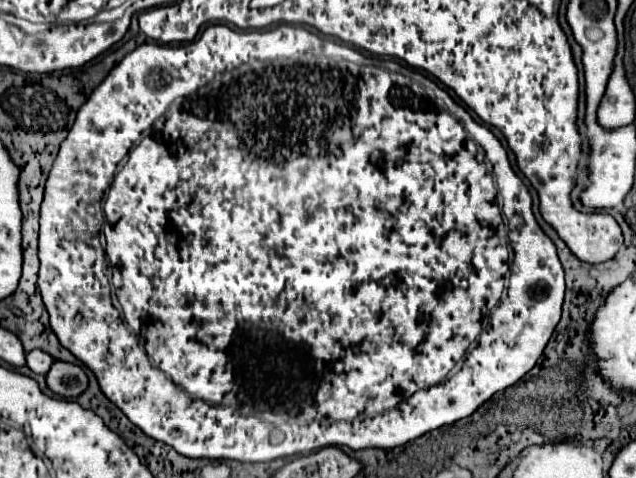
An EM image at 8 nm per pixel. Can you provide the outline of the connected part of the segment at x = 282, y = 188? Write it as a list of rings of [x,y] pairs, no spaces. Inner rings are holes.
[[[212,24],[203,30],[203,34],[195,42],[179,44],[179,46],[161,46],[161,44],[141,44],[137,50],[127,54],[111,72],[109,76],[93,90],[93,94],[87,98],[87,102],[79,108],[79,114],[75,118],[73,128],[69,130],[67,138],[61,142],[61,150],[53,162],[53,168],[49,172],[49,178],[45,182],[45,198],[41,204],[39,214],[39,268],[38,288],[43,296],[43,304],[49,312],[49,324],[59,338],[61,346],[67,348],[77,360],[81,360],[97,378],[101,392],[137,426],[143,430],[143,434],[151,436],[153,440],[159,440],[171,448],[175,448],[181,456],[187,458],[207,458],[207,460],[239,460],[239,462],[271,462],[275,458],[287,458],[295,454],[307,454],[315,452],[317,448],[325,446],[347,446],[351,450],[365,450],[365,448],[395,448],[405,442],[411,442],[425,432],[431,432],[435,428],[453,424],[461,418],[471,416],[483,402],[487,402],[495,392],[505,390],[513,384],[517,384],[539,360],[543,354],[559,318],[562,314],[563,296],[565,296],[565,280],[563,280],[563,268],[555,252],[555,244],[549,240],[549,236],[539,228],[535,222],[535,216],[531,212],[531,196],[523,180],[513,172],[505,148],[499,144],[499,140],[493,136],[491,130],[477,124],[449,94],[445,94],[437,84],[429,82],[421,74],[401,68],[393,62],[395,72],[381,68],[381,66],[357,66],[347,56],[357,54],[355,50],[335,44],[329,40],[321,40],[317,34],[307,34],[309,30],[295,30],[295,26],[279,24],[271,30],[233,30],[225,24]],[[127,156],[125,166],[117,172],[119,162]],[[503,218],[509,222],[503,226]],[[107,220],[107,234],[105,246],[101,244],[101,230]],[[507,238],[513,248],[513,264],[509,268],[509,256],[507,256]],[[387,276],[401,278],[399,284],[387,286]],[[111,284],[115,286],[117,300],[123,308],[125,322],[129,324],[129,330],[125,328],[123,320],[119,318],[117,308],[111,302]]]

